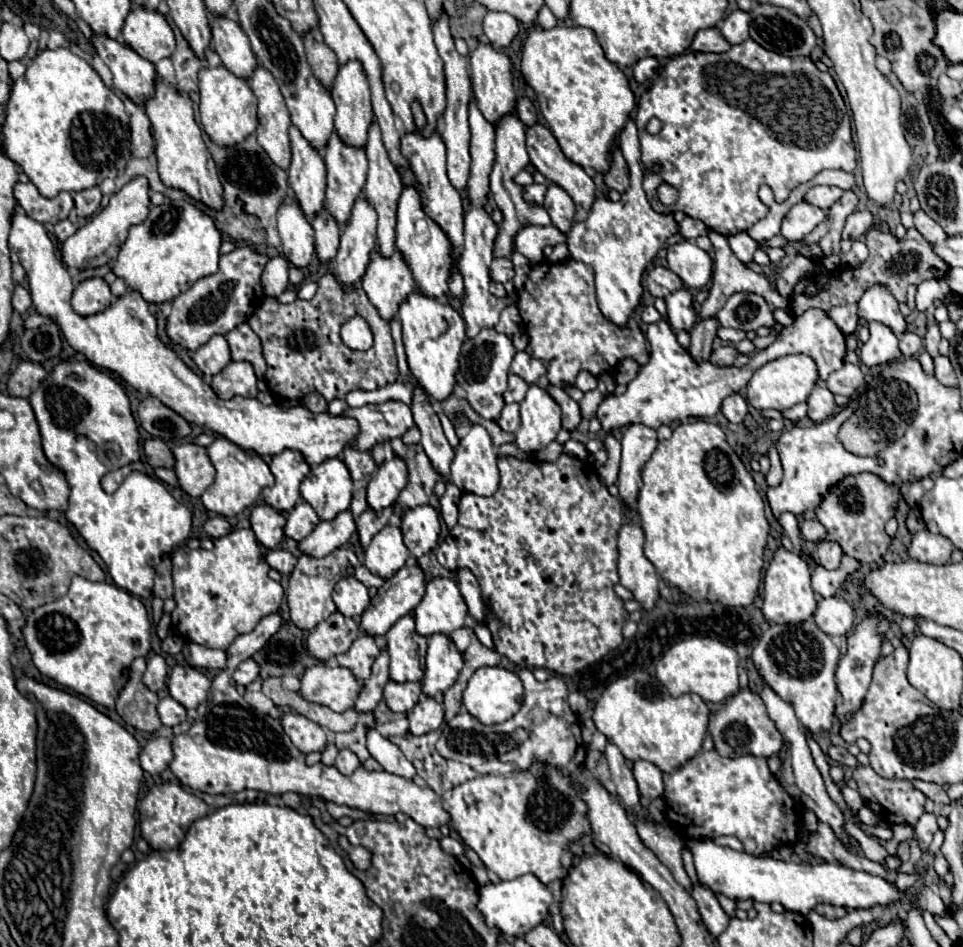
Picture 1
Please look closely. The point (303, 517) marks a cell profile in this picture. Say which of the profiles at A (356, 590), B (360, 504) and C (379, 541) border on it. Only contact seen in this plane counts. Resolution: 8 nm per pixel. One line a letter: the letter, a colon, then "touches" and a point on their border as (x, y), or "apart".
A: apart
B: apart
C: apart

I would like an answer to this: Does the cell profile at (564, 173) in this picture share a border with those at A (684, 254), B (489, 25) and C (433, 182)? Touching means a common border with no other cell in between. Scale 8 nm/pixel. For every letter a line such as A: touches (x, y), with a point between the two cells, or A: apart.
A: apart
B: apart
C: apart

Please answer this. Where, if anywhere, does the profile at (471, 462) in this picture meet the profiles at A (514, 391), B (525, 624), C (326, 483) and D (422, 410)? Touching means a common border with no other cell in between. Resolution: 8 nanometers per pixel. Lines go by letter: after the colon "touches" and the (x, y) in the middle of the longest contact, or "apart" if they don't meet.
A: apart
B: touches (498, 484)
C: apart
D: touches (450, 464)

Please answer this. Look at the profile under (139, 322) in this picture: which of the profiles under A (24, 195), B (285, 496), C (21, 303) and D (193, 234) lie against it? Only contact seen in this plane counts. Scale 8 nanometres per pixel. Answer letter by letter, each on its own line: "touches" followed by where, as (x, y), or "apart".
A: touches (34, 219)
B: touches (295, 450)
C: touches (30, 296)
D: touches (141, 295)

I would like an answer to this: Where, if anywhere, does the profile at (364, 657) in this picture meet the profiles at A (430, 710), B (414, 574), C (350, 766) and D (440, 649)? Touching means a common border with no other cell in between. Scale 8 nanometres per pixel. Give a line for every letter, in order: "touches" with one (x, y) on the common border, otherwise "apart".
A: apart
B: touches (369, 634)
C: apart
D: apart

